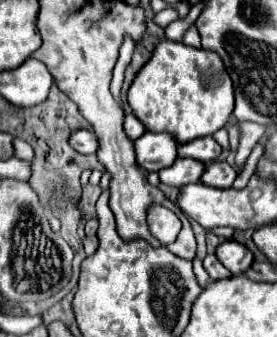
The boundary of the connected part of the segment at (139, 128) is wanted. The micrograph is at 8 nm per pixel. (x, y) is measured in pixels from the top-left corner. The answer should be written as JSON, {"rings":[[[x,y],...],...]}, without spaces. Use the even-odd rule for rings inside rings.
{"rings":[[[127,114],[125,120],[123,120],[123,130],[125,134],[131,138],[131,140],[137,140],[139,136],[145,134],[145,126],[133,116],[133,114]]]}

